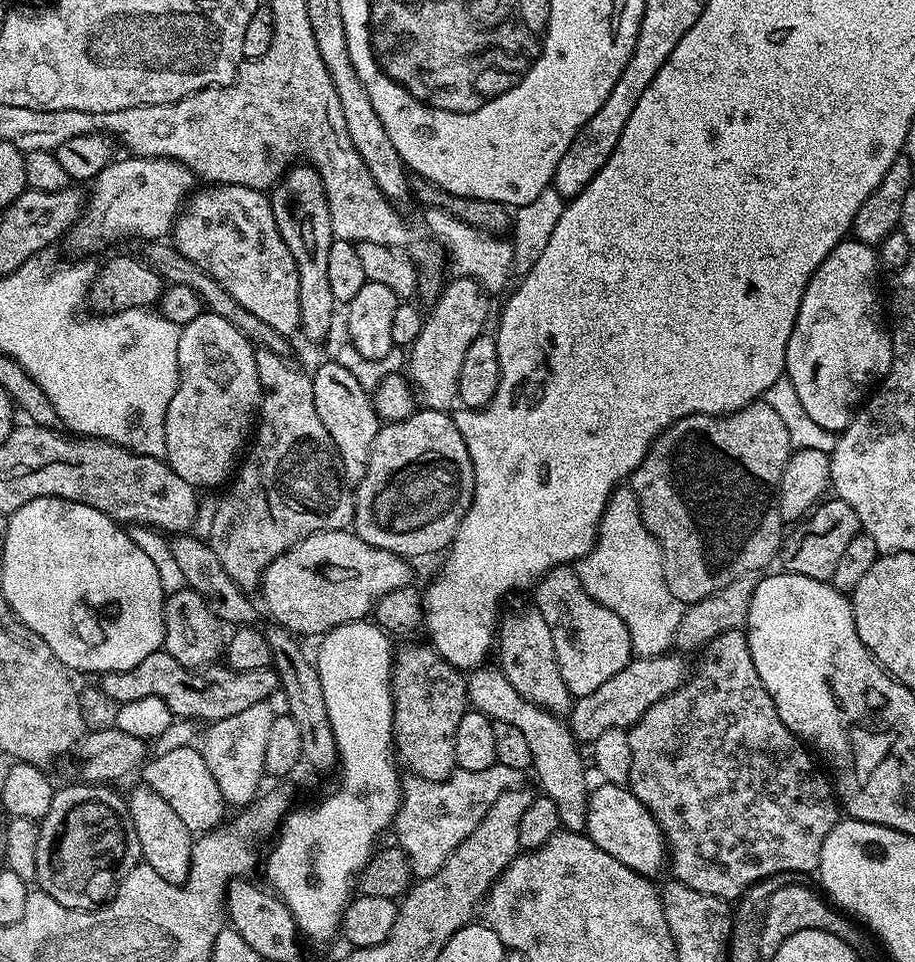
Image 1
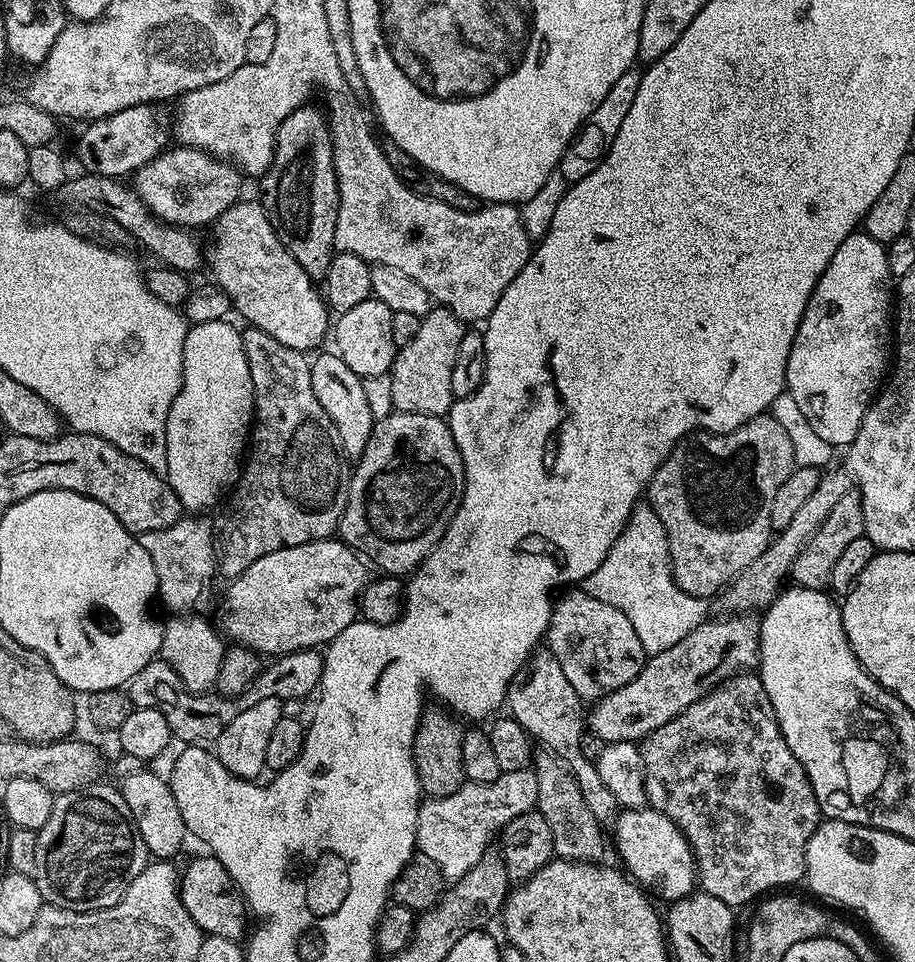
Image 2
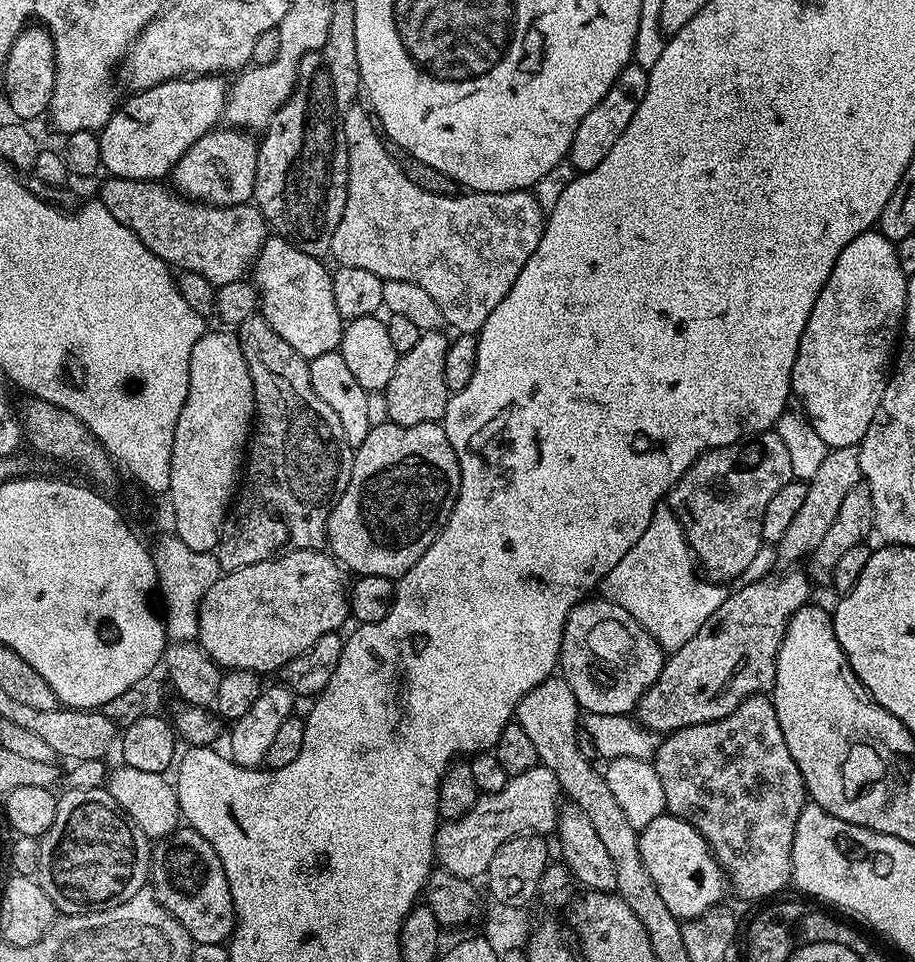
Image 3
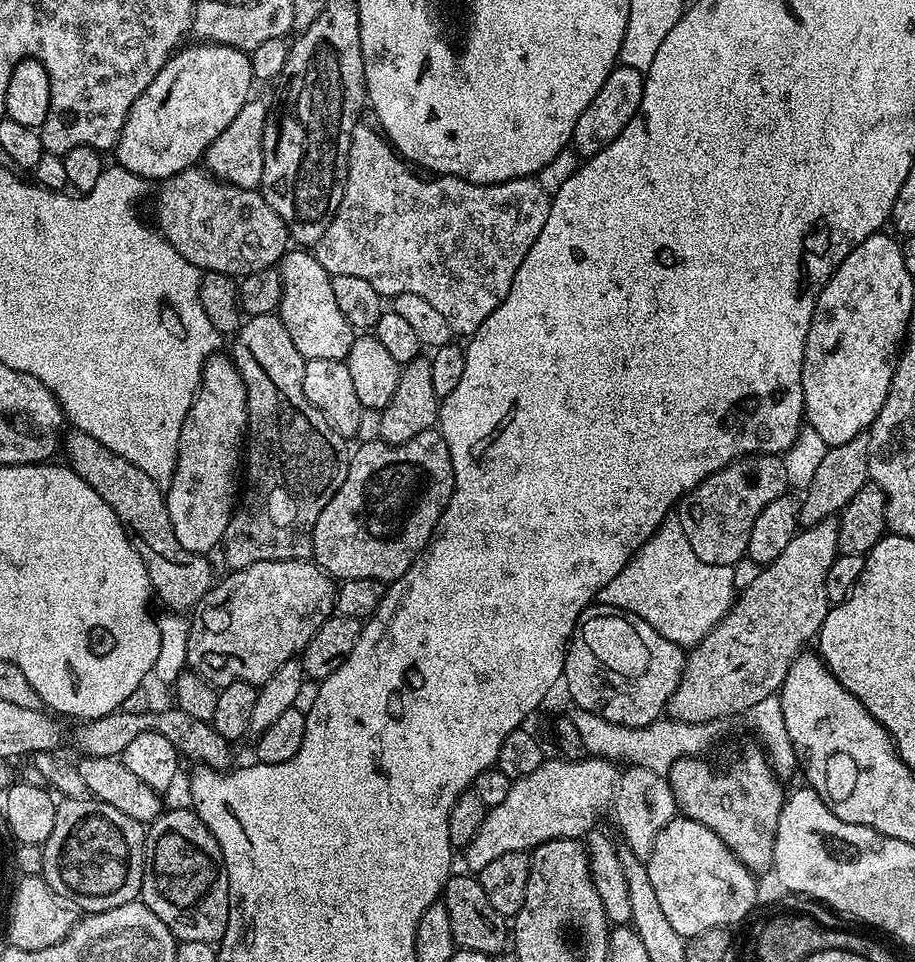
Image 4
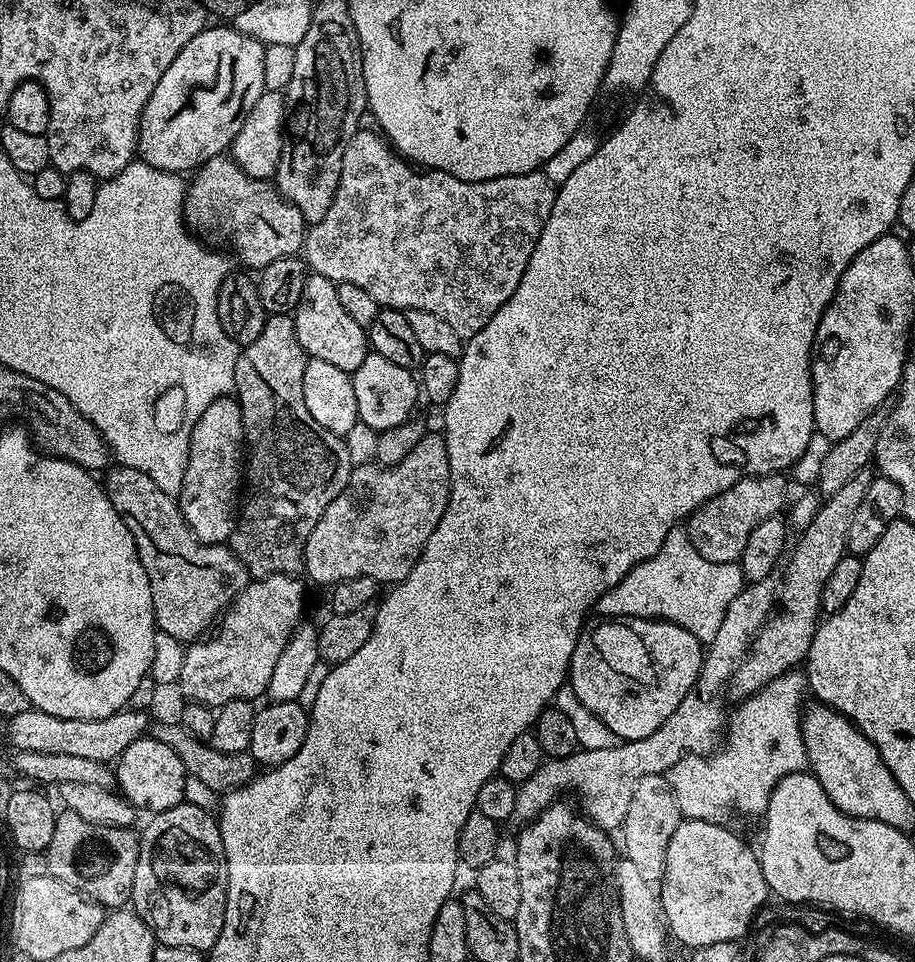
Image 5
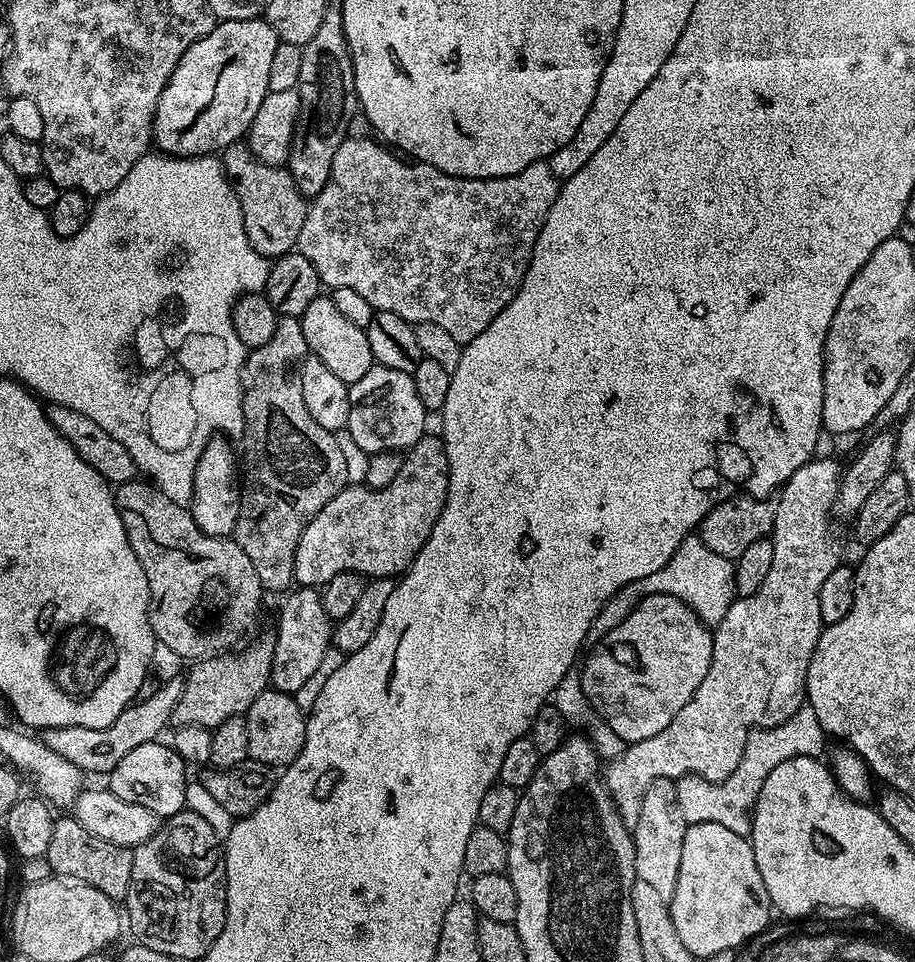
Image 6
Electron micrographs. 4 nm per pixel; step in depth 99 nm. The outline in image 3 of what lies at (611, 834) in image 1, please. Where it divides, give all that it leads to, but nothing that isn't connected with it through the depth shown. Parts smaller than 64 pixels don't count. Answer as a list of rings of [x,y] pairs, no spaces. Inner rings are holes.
[[[665,814],[654,818],[650,826],[639,829],[638,835],[638,850],[642,854],[642,862],[646,870],[650,870],[650,878],[654,878],[654,886],[658,886],[658,895],[662,902],[666,902],[670,914],[674,914],[677,920],[683,922],[698,918],[709,908],[717,907],[723,901],[720,899],[724,896],[724,888],[726,892],[724,871],[720,868],[719,862],[712,857],[712,849],[704,841],[702,834],[694,830],[694,826],[690,826],[685,820],[679,820],[677,816]]]

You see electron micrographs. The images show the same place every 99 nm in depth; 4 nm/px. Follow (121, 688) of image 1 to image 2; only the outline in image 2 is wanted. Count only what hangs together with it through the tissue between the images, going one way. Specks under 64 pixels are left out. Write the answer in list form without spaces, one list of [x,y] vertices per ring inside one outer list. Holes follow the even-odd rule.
[[[303,648],[300,652],[291,652],[285,656],[275,657],[271,662],[265,663],[261,667],[259,674],[250,682],[250,686],[241,694],[231,698],[219,694],[205,694],[203,692],[192,692],[170,670],[170,666],[162,659],[154,659],[134,678],[130,678],[126,685],[126,691],[133,708],[153,708],[161,712],[170,722],[170,730],[177,741],[188,746],[196,746],[201,742],[215,742],[234,722],[242,710],[254,706],[257,702],[262,702],[265,698],[274,698],[278,701],[309,699],[308,695],[315,693],[320,687],[320,679],[324,673],[324,658],[317,649]]]

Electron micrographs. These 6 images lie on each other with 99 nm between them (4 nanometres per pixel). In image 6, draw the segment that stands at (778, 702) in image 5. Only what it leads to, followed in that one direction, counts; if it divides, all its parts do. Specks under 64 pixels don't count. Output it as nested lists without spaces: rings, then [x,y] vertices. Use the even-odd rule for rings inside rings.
[[[807,706],[799,708],[790,719],[778,726],[753,730],[748,736],[742,762],[738,762],[738,770],[734,770],[734,774],[730,774],[724,783],[711,784],[700,776],[680,777],[676,781],[678,806],[682,806],[682,814],[689,825],[718,822],[718,826],[726,826],[726,830],[734,830],[734,834],[751,837],[752,812],[756,809],[762,782],[766,782],[770,770],[774,770],[774,766],[782,766],[782,762],[790,758],[823,757],[824,743],[826,737],[818,722],[818,714],[814,714],[814,710]]]

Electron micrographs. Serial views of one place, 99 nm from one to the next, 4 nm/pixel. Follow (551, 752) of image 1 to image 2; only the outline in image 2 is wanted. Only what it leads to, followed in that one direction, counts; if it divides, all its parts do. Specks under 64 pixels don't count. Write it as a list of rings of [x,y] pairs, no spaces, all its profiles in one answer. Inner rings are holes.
[[[547,750],[535,753],[534,771],[538,778],[536,808],[542,814],[542,818],[546,818],[546,826],[550,826],[555,855],[562,860],[603,861],[606,832],[600,829],[603,828],[601,821],[594,818],[590,806],[586,806],[586,798],[582,798],[582,790],[578,790],[574,774],[565,766],[564,761]]]

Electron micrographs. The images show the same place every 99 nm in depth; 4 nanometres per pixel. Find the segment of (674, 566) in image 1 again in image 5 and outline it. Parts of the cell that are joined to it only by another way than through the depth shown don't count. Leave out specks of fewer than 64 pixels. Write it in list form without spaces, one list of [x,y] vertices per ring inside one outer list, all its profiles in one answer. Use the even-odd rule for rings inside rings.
[[[780,474],[744,476],[734,482],[734,486],[722,490],[722,494],[710,498],[701,508],[697,508],[686,521],[688,537],[690,542],[694,542],[694,550],[698,550],[698,554],[702,554],[702,558],[709,562],[737,563],[754,526],[758,526],[758,522],[766,522],[766,518],[781,511],[789,484],[784,478]]]

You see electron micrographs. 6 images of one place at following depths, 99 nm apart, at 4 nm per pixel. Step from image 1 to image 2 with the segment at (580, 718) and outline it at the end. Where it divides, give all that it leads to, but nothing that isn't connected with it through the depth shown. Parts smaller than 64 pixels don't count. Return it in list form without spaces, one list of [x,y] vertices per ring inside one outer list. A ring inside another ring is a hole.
[[[728,614],[725,615],[723,618],[716,618],[720,620],[712,620],[713,618],[705,619],[704,623],[698,625],[694,630],[690,630],[690,634],[686,634],[686,638],[682,638],[682,642],[677,642],[674,646],[670,646],[670,650],[662,650],[658,654],[654,654],[653,656],[648,656],[647,659],[644,661],[644,668],[641,672],[637,674],[630,682],[626,682],[626,686],[622,686],[618,690],[614,690],[610,694],[606,694],[601,698],[601,700],[595,701],[591,705],[590,711],[587,713],[586,716],[586,724],[587,727],[590,729],[591,735],[595,737],[596,740],[603,742],[604,744],[609,744],[610,742],[640,742],[643,741],[644,737],[650,735],[651,732],[654,730],[658,730],[658,726],[666,726],[666,722],[670,722],[674,718],[678,718],[678,714],[682,714],[682,710],[686,710],[693,704],[694,702],[698,702],[702,699],[704,695],[706,695],[708,692],[712,691],[712,689],[717,688],[718,685],[723,684],[724,681],[729,680],[731,676],[743,673],[745,670],[752,670],[757,667],[760,663],[760,621],[757,619],[755,615],[752,614]]]

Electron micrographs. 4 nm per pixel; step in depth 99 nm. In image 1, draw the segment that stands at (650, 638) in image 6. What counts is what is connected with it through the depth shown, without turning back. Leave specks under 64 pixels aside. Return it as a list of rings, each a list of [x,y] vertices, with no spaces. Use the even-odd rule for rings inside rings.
[[[575,567],[551,568],[536,581],[535,592],[534,607],[542,614],[542,618],[546,618],[546,626],[550,626],[558,670],[562,670],[562,682],[566,682],[572,697],[594,694],[602,682],[614,678],[618,670],[634,659],[630,632],[626,630],[622,618],[586,594],[582,582],[576,576]]]

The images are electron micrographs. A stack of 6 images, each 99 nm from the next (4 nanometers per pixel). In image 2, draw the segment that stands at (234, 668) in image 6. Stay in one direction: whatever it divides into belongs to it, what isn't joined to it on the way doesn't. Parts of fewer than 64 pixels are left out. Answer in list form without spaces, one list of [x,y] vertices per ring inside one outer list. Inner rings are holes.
[[[339,538],[307,540],[298,546],[274,550],[274,554],[250,562],[242,574],[231,577],[229,584],[232,585],[225,590],[224,601],[220,604],[219,627],[233,645],[250,648],[257,654],[268,655],[268,658],[300,652],[303,648],[327,646],[357,619],[360,593],[370,579],[367,567],[369,565],[360,553]]]

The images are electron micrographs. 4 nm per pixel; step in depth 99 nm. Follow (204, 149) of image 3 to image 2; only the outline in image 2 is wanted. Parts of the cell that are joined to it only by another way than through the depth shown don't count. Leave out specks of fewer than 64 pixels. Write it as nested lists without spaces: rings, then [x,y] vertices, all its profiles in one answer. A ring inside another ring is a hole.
[[[175,147],[161,151],[159,156],[134,173],[137,194],[147,208],[167,224],[177,224],[189,230],[200,230],[203,224],[215,225],[220,215],[241,199],[245,177],[235,164],[219,160],[209,152]]]

